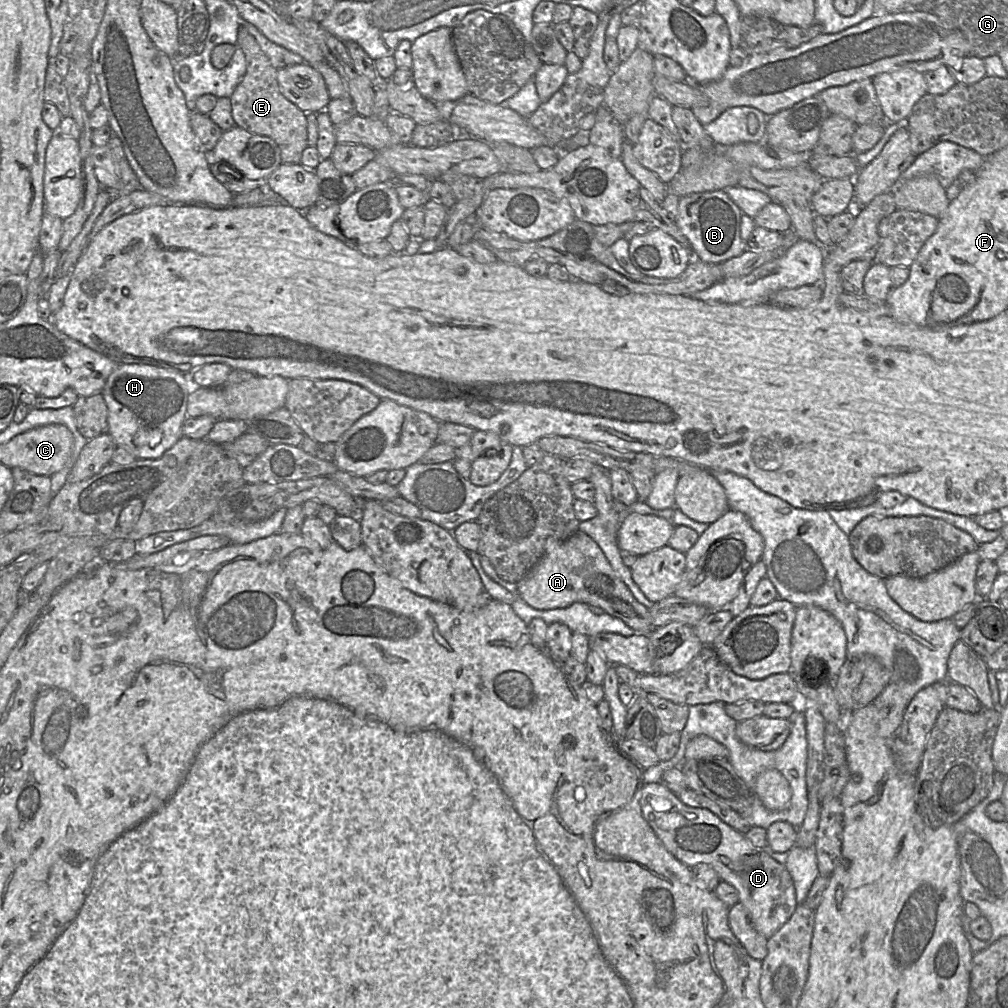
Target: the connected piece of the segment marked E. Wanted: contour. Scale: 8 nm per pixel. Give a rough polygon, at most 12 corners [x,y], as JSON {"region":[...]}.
{"region":[[245,28],[247,68],[230,96],[235,126],[272,139],[281,164],[308,146],[306,113],[283,96]]}

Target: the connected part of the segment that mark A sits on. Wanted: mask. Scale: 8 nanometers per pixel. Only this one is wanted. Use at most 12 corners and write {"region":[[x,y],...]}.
{"region":[[549,537],[517,583],[538,610],[585,603],[635,634],[655,628],[597,543]]}

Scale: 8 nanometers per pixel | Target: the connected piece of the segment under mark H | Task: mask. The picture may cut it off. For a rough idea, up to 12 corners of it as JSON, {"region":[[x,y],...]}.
{"region":[[120,363],[102,390],[108,432],[137,459],[183,437],[183,374]]}

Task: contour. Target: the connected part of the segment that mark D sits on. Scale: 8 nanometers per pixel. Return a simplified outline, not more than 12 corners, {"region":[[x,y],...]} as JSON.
{"region":[[662,783],[642,815],[688,867],[710,865],[769,939],[797,904],[784,864]]}

